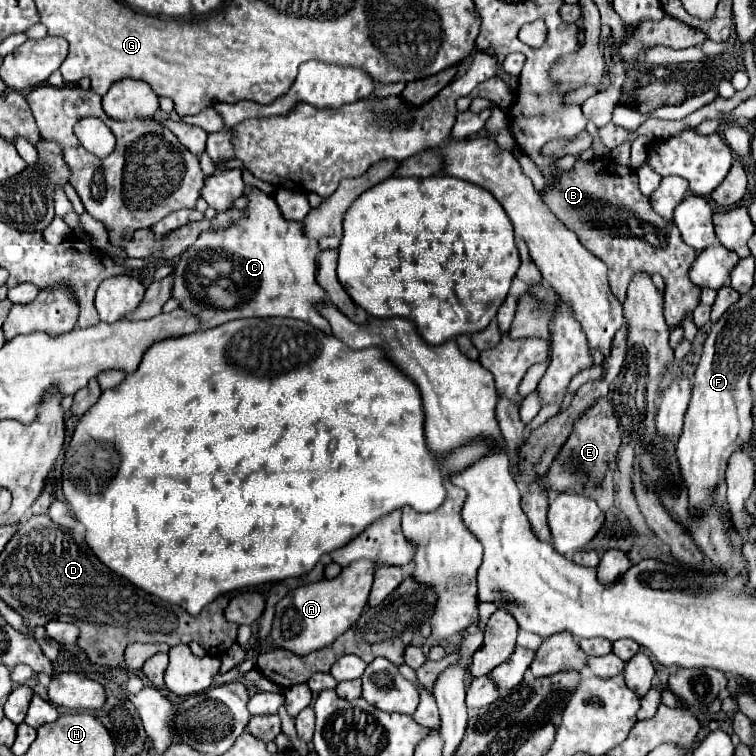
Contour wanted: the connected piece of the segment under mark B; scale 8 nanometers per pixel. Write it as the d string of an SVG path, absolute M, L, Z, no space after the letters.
M599 160L577 162L573 170L561 172L551 182L543 194L543 202L577 234L579 242L593 256L607 264L609 286L617 300L625 300L627 284L637 270L653 270L665 278L665 320L669 328L679 326L701 302L701 288L689 280L689 268L697 256L695 250L681 240L673 222L663 220L651 210L649 198L639 192L637 176L631 168L619 166L619 176L615 176Z

